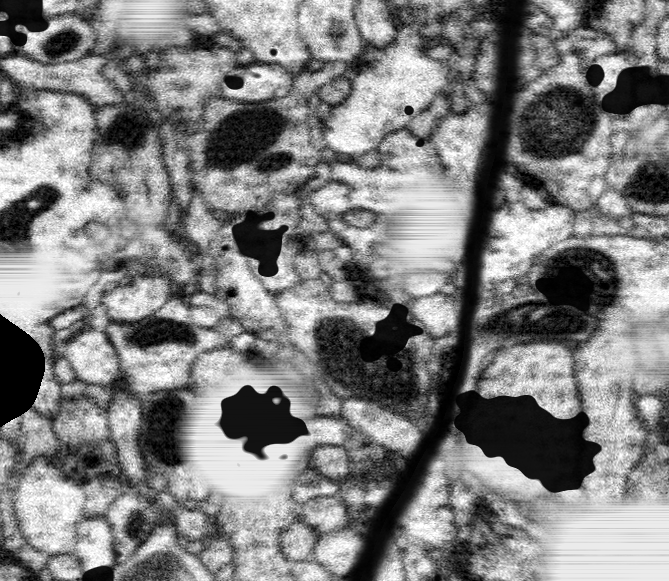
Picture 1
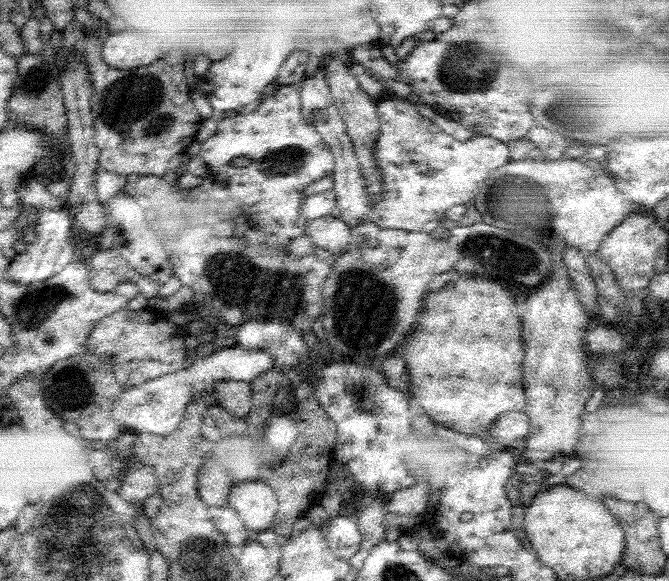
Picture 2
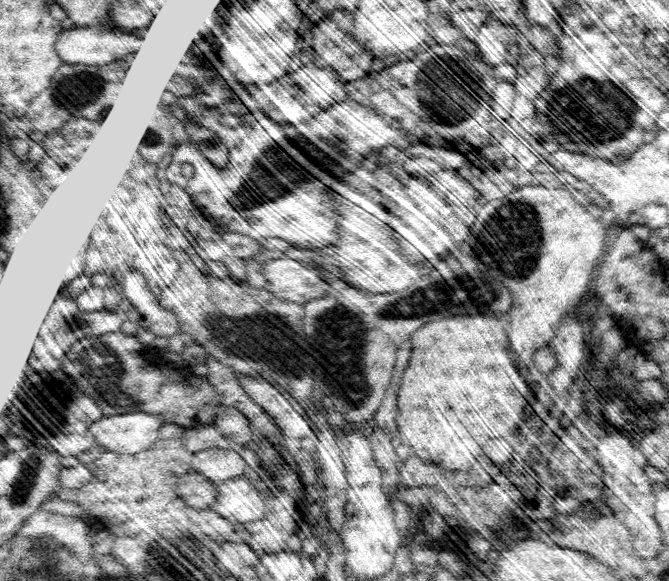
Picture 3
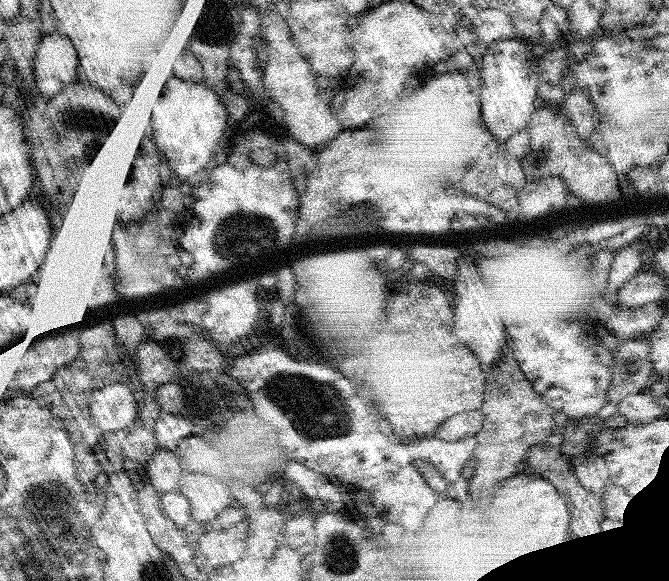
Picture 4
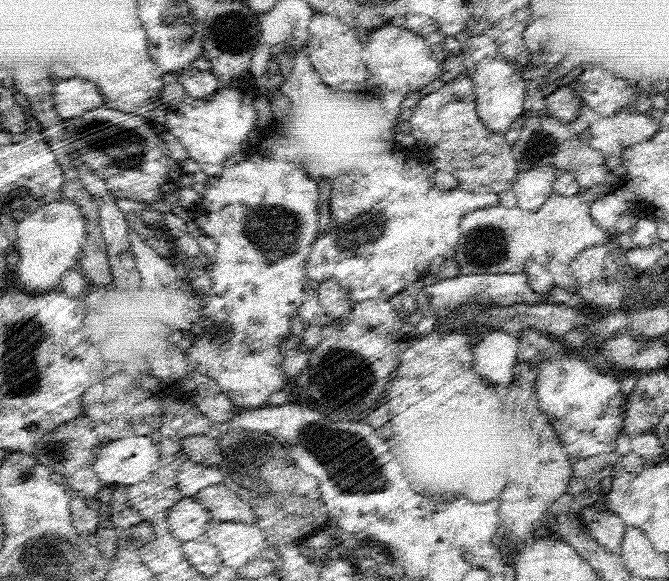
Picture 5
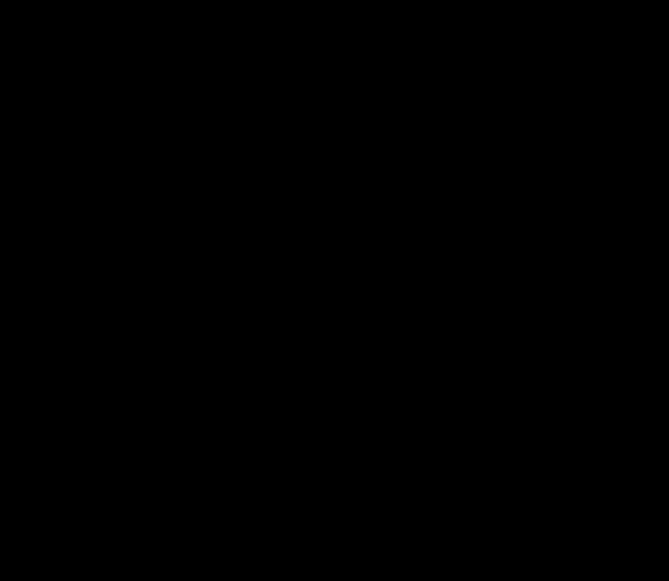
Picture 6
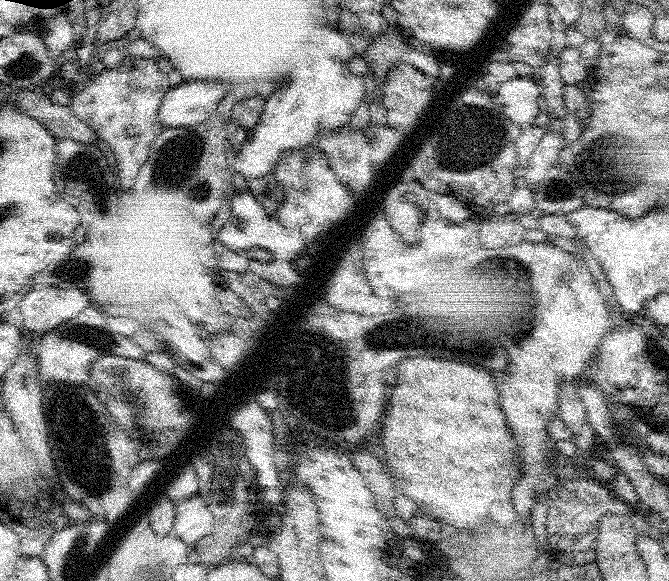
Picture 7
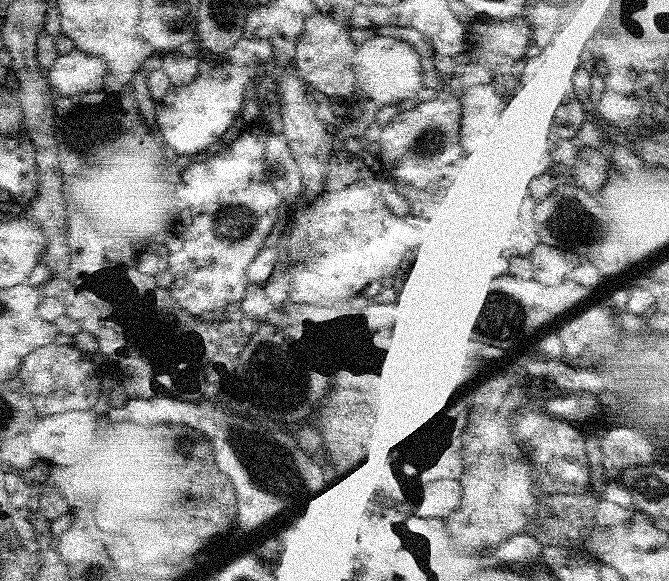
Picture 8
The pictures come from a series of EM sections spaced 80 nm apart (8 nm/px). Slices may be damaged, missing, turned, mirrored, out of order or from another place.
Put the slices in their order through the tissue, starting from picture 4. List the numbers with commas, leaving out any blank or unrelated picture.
4, 5, 8, 2, 1, 7, 3

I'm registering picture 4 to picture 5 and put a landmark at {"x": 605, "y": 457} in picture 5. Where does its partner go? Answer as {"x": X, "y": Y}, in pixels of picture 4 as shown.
{"x": 589, "y": 413}

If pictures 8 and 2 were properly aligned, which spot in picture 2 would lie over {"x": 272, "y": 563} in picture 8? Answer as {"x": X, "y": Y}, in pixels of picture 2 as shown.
{"x": 407, "y": 536}

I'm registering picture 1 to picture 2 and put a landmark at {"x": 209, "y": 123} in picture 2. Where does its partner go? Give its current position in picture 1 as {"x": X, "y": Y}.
{"x": 326, "y": 168}

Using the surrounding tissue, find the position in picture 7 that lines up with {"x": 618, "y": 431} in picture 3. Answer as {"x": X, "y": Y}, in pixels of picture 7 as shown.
{"x": 619, "y": 499}

